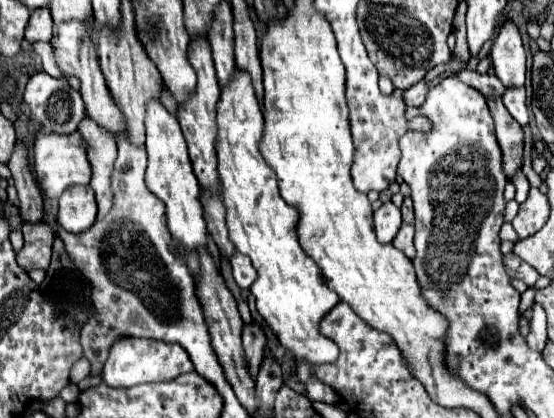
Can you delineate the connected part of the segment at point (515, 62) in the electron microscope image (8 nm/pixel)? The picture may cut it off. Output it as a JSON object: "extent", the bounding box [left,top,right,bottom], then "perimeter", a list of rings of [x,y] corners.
{"extent":[492,19,526,85],"perimeter":[[[506,19],[492,43],[492,63],[500,81],[510,85],[524,85],[526,79],[526,51],[516,25]]]}

